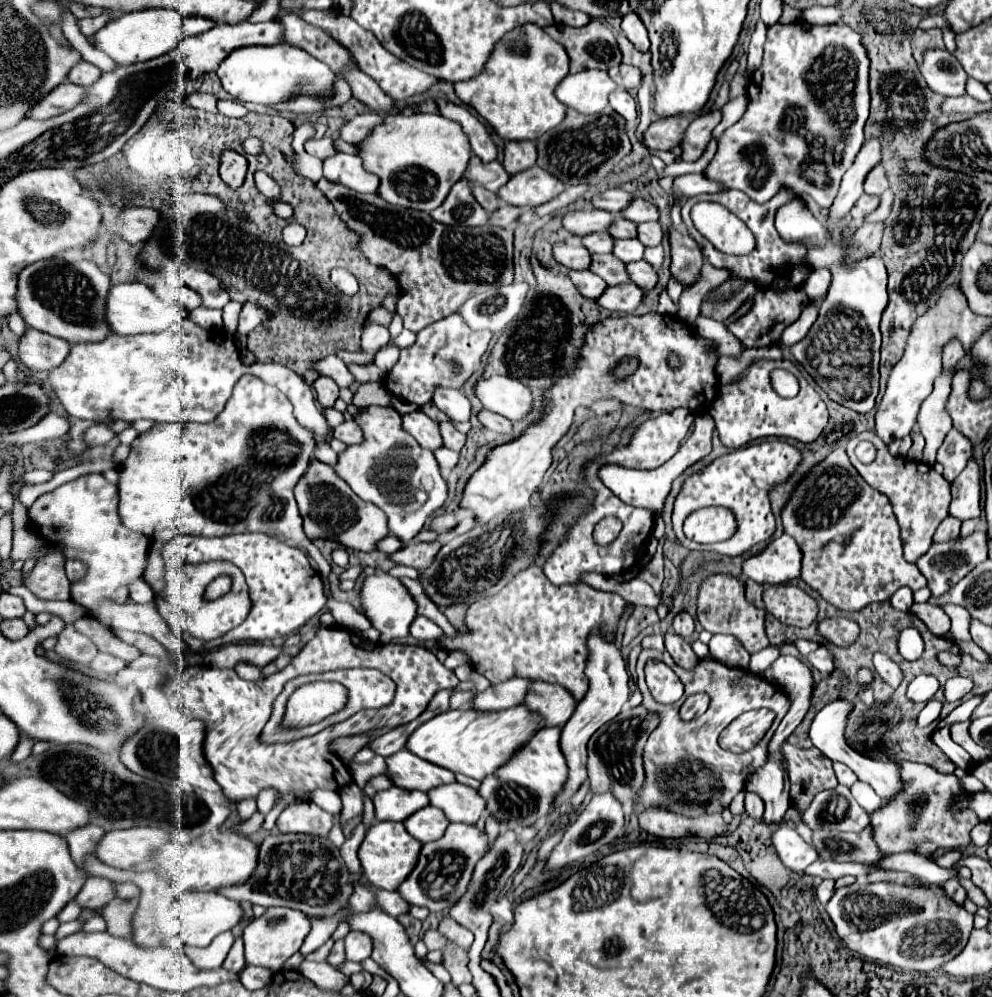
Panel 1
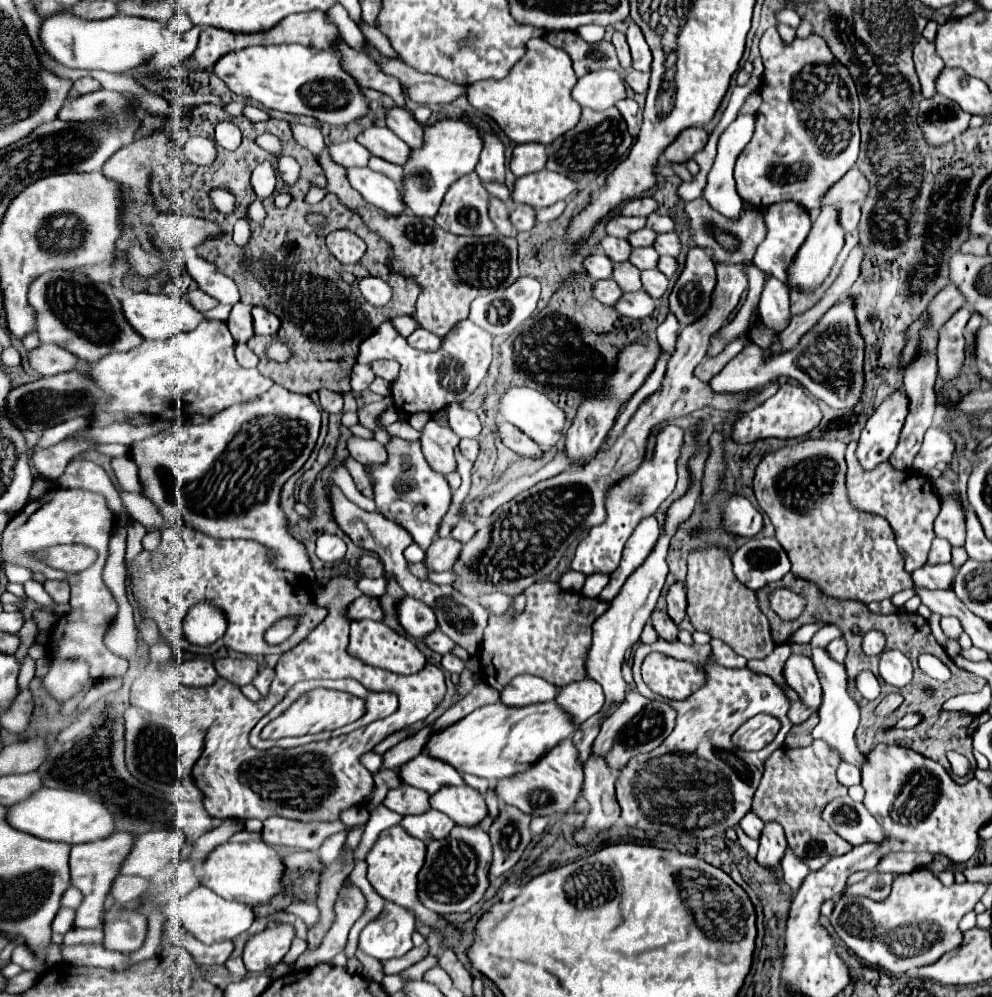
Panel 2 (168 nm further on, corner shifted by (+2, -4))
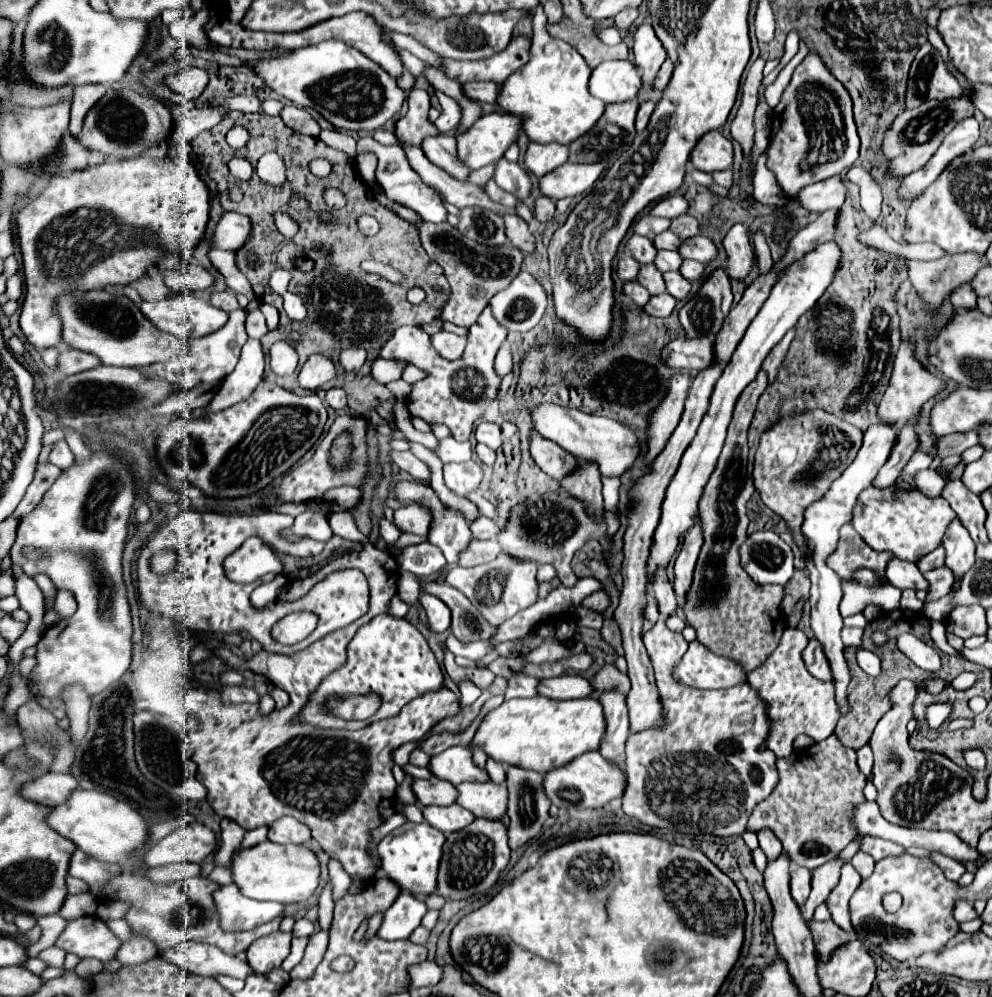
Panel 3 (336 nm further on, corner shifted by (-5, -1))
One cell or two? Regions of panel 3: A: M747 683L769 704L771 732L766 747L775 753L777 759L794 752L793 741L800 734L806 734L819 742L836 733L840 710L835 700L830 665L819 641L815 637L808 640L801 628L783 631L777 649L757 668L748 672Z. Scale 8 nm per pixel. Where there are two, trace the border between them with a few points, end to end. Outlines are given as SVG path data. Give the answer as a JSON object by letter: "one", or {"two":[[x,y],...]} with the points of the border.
{"A":{"two":[[808,640],[801,652],[804,666],[817,679],[832,683]]}}

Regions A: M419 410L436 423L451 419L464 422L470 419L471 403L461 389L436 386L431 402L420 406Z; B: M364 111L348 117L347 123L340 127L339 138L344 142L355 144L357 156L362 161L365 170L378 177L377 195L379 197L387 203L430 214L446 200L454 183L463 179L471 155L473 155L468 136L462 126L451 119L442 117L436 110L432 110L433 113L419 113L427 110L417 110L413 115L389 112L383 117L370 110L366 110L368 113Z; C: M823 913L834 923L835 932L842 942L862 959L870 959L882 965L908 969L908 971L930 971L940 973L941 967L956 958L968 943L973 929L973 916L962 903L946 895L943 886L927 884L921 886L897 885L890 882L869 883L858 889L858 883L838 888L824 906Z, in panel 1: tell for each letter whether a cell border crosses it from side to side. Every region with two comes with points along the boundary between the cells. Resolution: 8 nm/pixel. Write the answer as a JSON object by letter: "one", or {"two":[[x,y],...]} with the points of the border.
{"A":{"two":[[430,402],[440,410],[449,419]]},"B":{"two":[[382,117],[381,122],[355,144]]},"C":"one"}

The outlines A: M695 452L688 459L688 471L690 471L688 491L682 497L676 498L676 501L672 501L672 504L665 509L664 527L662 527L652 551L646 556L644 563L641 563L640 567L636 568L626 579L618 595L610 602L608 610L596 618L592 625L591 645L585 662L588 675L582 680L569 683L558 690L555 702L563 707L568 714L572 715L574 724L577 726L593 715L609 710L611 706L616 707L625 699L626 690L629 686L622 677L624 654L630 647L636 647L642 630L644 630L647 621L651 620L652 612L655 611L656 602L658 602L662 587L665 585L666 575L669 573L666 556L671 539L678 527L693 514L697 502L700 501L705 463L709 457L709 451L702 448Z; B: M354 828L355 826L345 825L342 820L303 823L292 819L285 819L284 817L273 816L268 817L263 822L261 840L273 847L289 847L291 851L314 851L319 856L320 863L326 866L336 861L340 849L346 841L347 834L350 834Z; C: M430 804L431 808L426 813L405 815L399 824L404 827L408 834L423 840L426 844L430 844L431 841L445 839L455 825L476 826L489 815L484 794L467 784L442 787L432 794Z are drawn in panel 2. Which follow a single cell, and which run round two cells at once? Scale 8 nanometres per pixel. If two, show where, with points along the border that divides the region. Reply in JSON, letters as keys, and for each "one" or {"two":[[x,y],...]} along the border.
{"A":{"two":[[586,676],[593,678],[603,691],[605,702],[600,709],[601,711]]},"B":{"two":[[347,833],[338,832],[331,834],[314,851]]},"C":{"two":[[431,808],[444,812],[455,824]]}}

